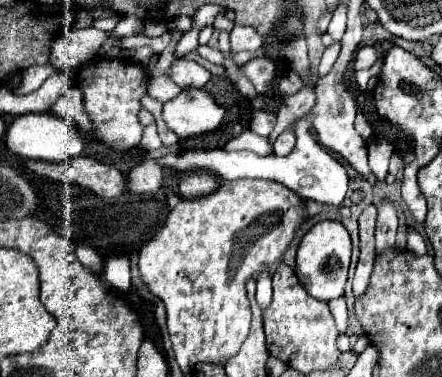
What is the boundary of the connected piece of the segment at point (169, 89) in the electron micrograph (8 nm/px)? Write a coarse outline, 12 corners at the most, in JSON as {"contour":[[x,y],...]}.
{"contour":[[168,75],[152,77],[148,95],[166,103],[182,89]]}

